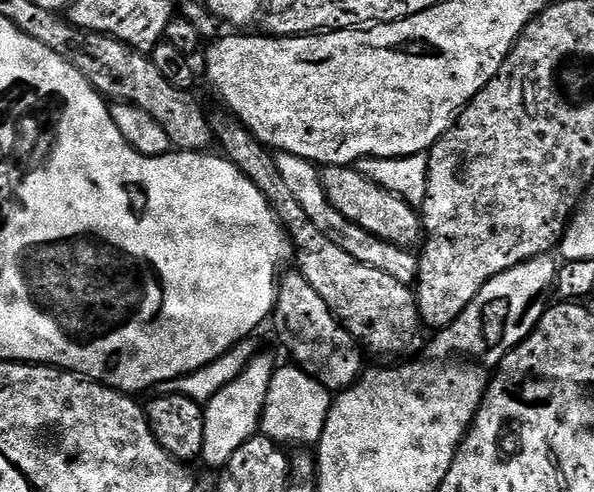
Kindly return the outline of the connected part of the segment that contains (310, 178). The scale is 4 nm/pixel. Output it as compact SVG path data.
M278 153L276 167L280 167L280 176L292 190L292 195L296 195L300 207L304 207L308 219L312 219L312 223L316 223L316 227L320 227L320 231L324 231L324 235L328 235L328 239L332 239L332 243L336 243L336 247L348 251L348 255L352 255L352 259L360 259L360 263L368 263L368 267L376 267L380 271L392 275L392 279L396 279L400 283L413 286L417 282L418 257L411 250L381 241L376 235L364 231L356 223L344 219L344 215L340 215L340 211L336 207L332 207L332 203L324 191L319 166L291 153Z

